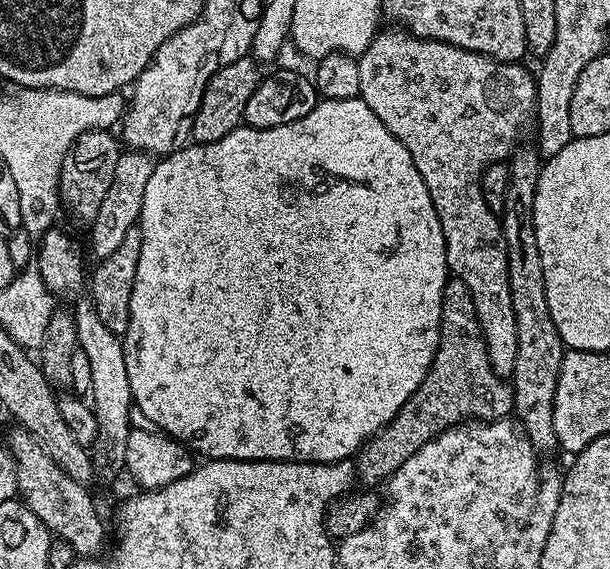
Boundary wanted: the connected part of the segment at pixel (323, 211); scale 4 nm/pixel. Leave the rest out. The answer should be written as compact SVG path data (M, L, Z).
M360 98L357 100L319 99L314 109L296 122L288 122L284 126L271 128L240 126L224 134L224 138L216 142L207 144L190 142L179 148L177 152L161 157L154 165L152 178L148 178L148 186L144 186L144 206L142 213L138 215L138 224L142 233L140 262L136 262L136 278L130 299L128 330L122 337L124 366L128 366L128 386L132 386L134 395L132 404L135 409L142 411L155 423L156 429L186 445L191 453L211 460L295 460L317 464L349 460L361 452L362 445L367 444L383 426L392 422L392 418L396 418L404 402L408 402L408 398L416 394L420 382L424 382L432 366L432 358L438 349L442 325L442 291L448 279L444 230L440 230L440 218L436 218L436 210L432 206L428 186L424 186L424 178L420 178L420 170L416 170L416 162L412 162L412 154L404 150L404 146L390 133L388 126L384 126L384 122L380 122L380 118L376 118L376 114Z

